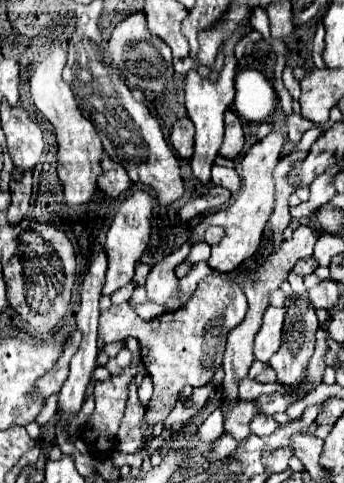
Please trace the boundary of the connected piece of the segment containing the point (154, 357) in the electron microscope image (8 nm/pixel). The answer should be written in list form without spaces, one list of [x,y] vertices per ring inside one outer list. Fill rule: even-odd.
[[[207,276],[185,306],[175,312],[165,312],[155,320],[141,320],[127,302],[111,304],[109,310],[101,312],[99,336],[103,344],[121,342],[127,336],[139,340],[143,364],[155,386],[147,406],[147,420],[157,424],[167,418],[177,402],[177,394],[187,384],[203,386],[211,380],[213,372],[221,368],[227,336],[235,326],[241,324],[247,308],[245,292],[237,282],[219,276]]]

